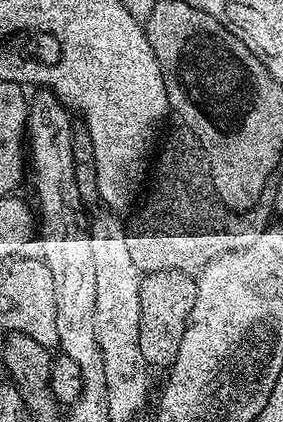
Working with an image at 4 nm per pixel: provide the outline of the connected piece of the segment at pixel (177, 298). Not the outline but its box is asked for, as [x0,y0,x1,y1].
[140,270,196,367]

